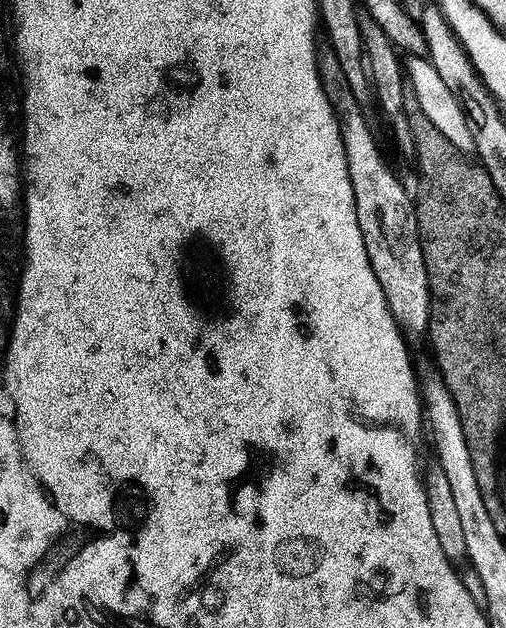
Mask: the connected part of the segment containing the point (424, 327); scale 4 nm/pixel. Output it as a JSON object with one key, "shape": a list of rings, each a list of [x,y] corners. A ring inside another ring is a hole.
{"shape":[[[333,49],[318,51],[318,76],[328,97],[334,118],[338,120],[342,152],[346,158],[348,181],[352,181],[352,197],[356,205],[356,221],[364,237],[364,249],[384,289],[388,309],[394,322],[407,336],[427,334],[430,325],[430,290],[428,273],[424,269],[424,253],[418,236],[418,212],[412,195],[386,165],[370,125],[366,121],[363,104],[352,93],[346,75]],[[410,334],[410,335],[409,335]]]}

